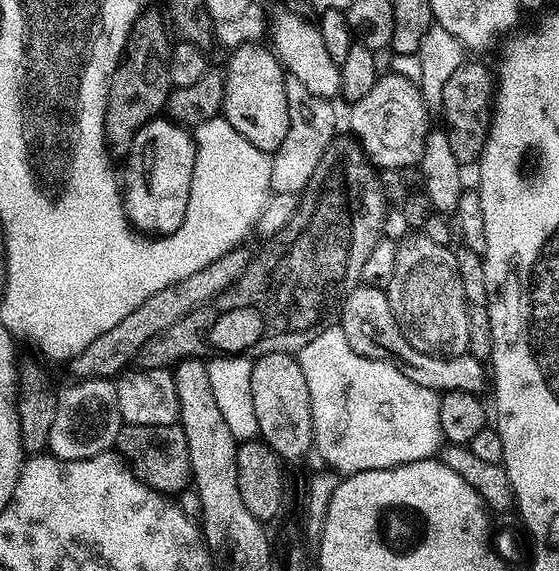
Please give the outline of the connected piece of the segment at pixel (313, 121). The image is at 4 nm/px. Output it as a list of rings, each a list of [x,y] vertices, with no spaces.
[[[287,74],[283,81],[289,106],[289,134],[285,134],[285,142],[281,142],[279,149],[271,156],[271,191],[299,194],[306,189],[321,158],[336,139],[335,108],[328,97],[313,94],[313,90],[305,90],[305,85],[298,78]]]

